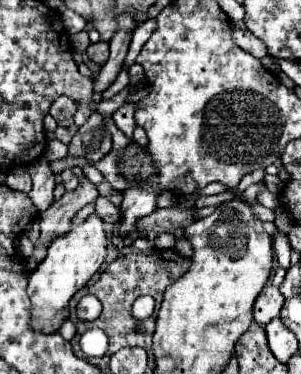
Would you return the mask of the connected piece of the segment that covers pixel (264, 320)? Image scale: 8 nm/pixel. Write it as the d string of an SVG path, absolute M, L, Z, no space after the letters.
M266 284L254 302L254 320L262 326L268 324L272 318L280 314L282 304L284 304L284 296L280 294L280 290L274 284Z

